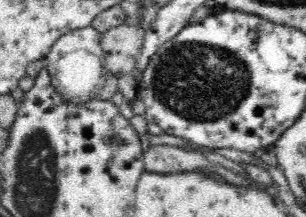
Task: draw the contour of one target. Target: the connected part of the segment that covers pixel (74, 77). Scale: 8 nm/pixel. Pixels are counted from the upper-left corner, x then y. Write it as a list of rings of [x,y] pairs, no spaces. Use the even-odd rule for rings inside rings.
[[[92,26],[68,31],[59,37],[46,57],[46,68],[52,85],[64,99],[70,103],[84,103],[84,101],[96,99],[98,91],[104,85],[107,70],[103,61],[104,51],[99,31]]]

